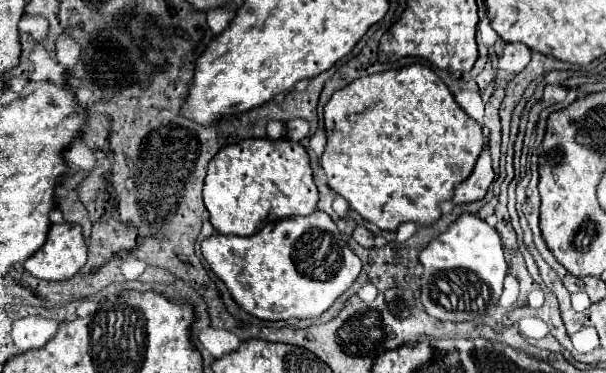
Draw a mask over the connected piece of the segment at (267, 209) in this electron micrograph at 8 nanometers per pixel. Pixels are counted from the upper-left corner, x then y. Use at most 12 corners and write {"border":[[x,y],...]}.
{"border":[[243,139],[209,163],[203,201],[219,233],[309,215],[307,149]]}

